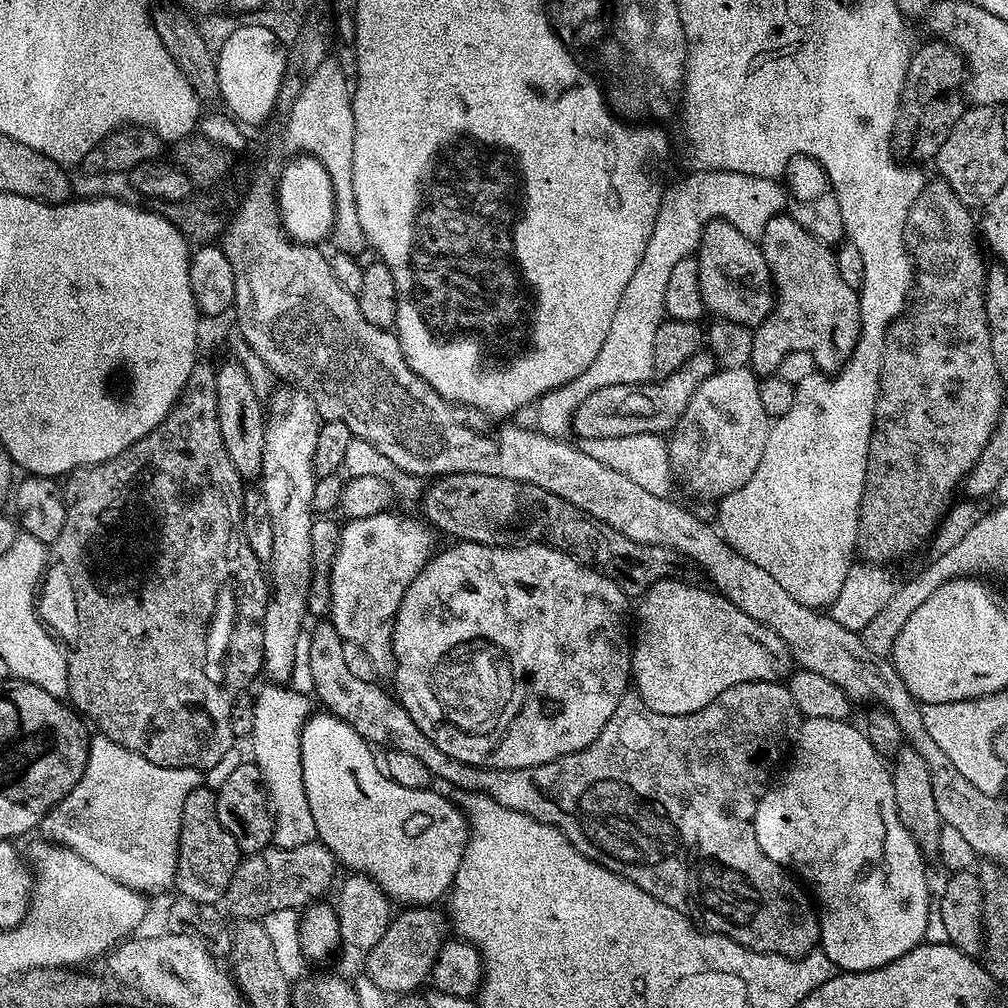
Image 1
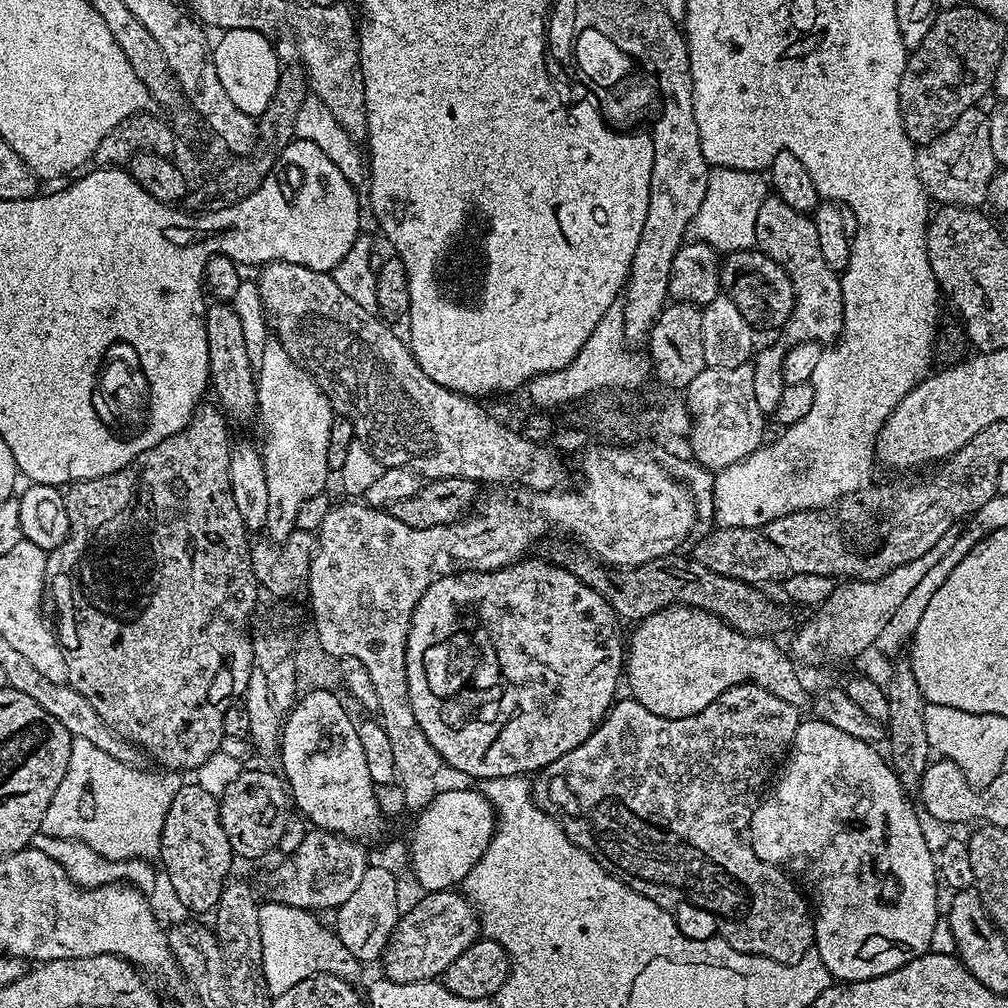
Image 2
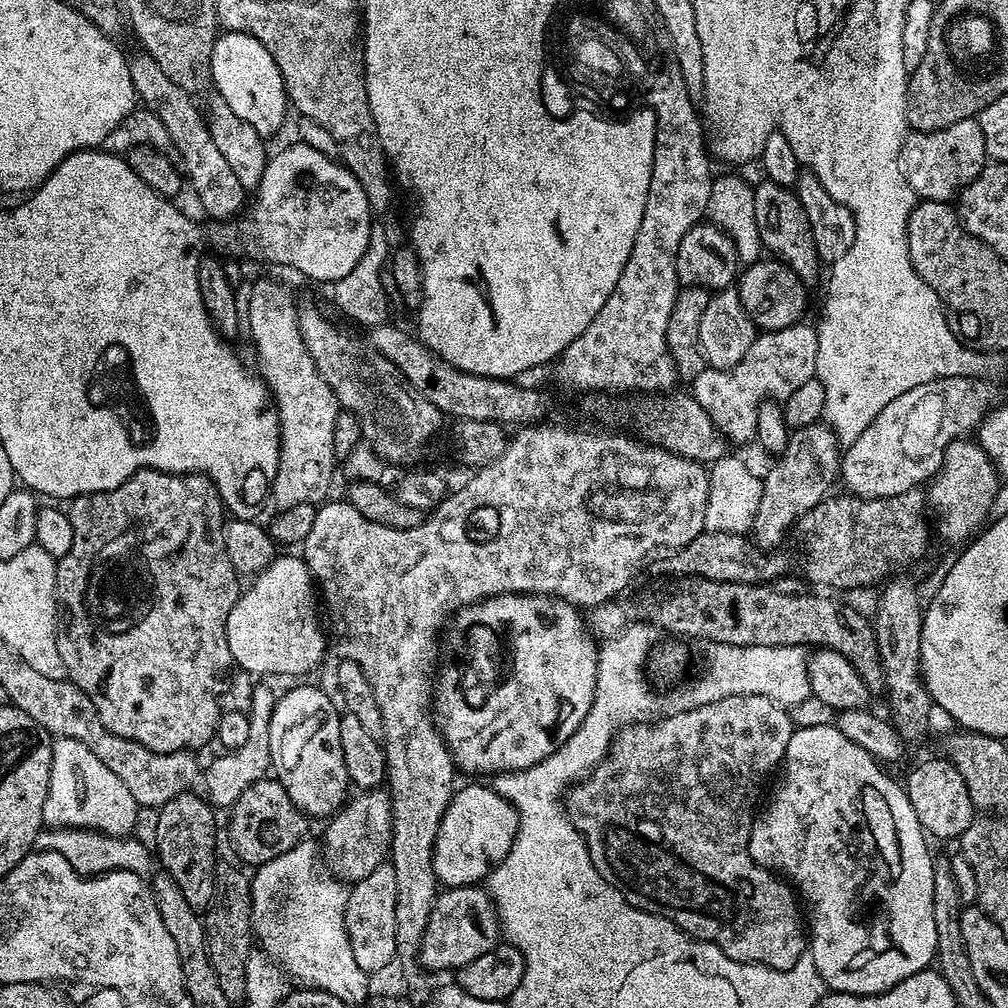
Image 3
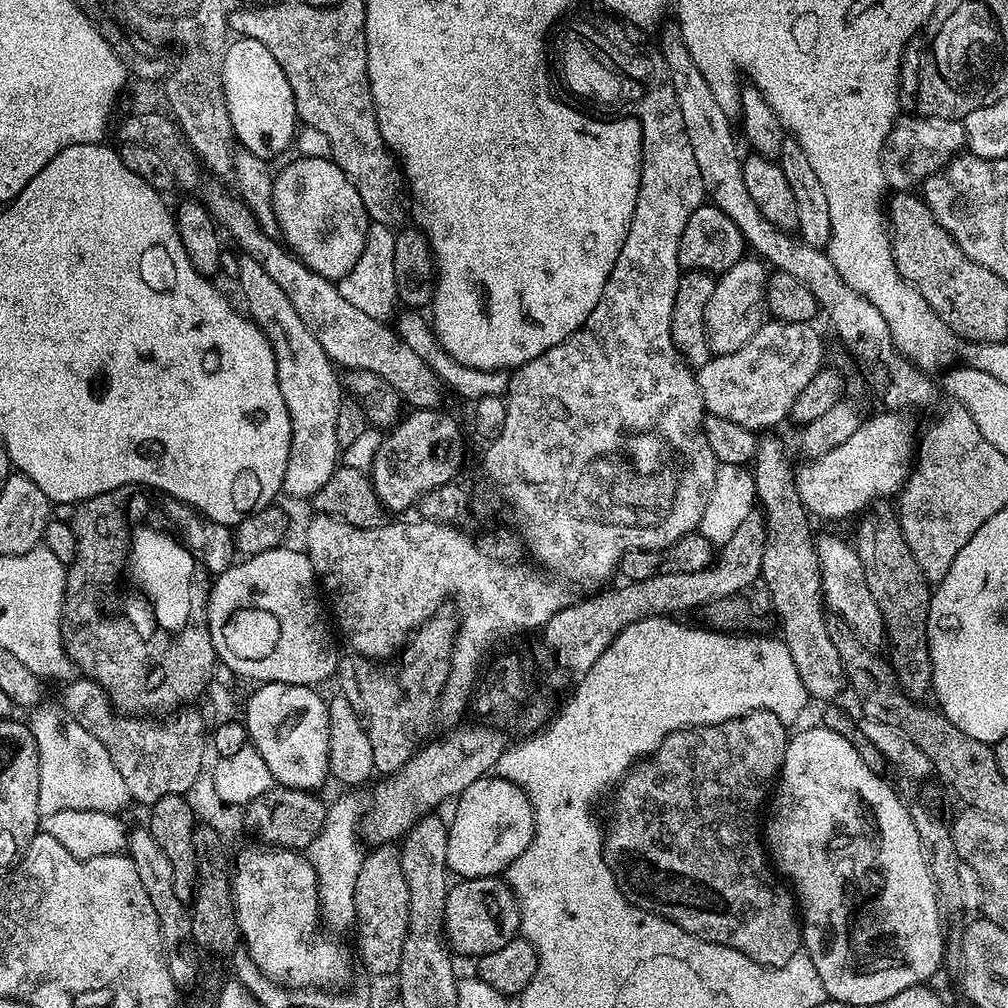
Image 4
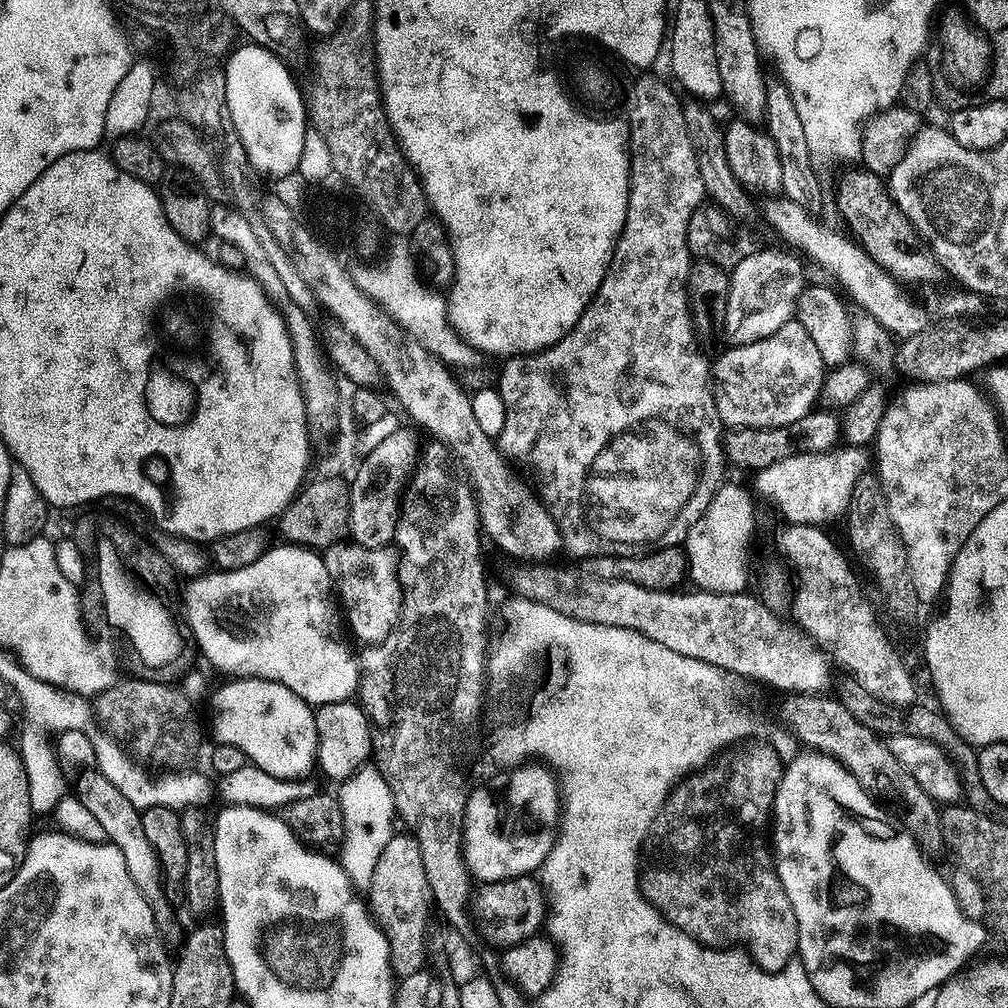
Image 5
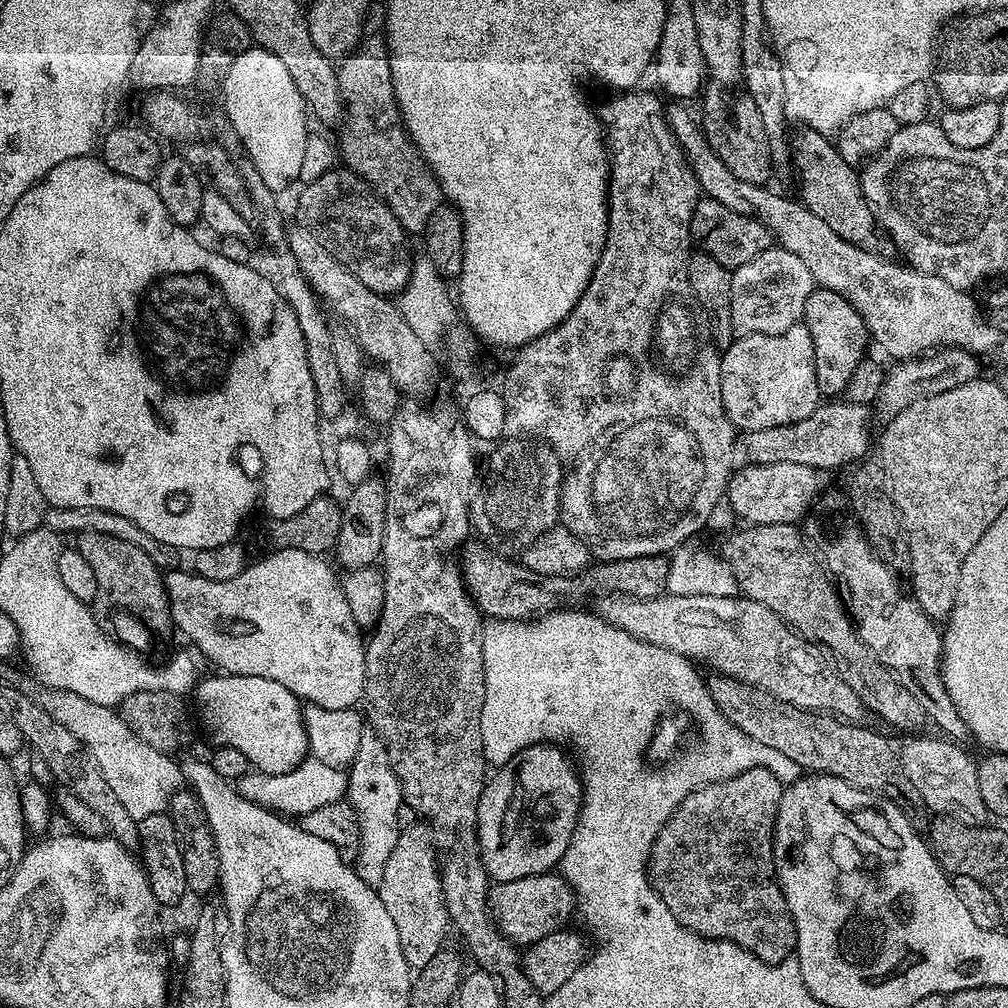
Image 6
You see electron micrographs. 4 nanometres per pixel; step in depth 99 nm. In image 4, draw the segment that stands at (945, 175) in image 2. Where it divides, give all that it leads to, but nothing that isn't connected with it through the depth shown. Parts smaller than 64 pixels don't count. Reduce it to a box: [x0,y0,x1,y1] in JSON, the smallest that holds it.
[884,114,966,190]

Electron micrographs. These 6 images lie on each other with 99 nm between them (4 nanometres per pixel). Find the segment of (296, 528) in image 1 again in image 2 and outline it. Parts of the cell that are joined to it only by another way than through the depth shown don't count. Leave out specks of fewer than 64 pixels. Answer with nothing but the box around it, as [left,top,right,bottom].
[256,338,334,541]

